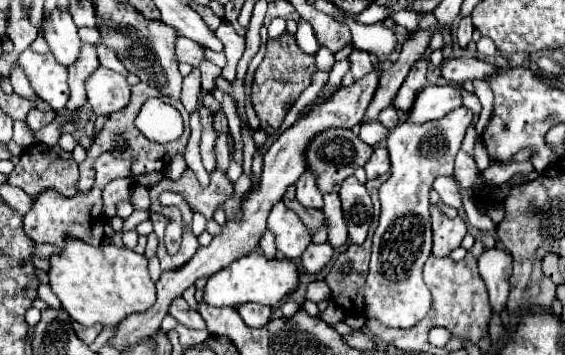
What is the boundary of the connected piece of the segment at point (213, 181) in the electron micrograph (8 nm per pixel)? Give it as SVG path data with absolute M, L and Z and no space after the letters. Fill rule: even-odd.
M186 169L178 181L162 179L154 187L150 187L150 199L154 205L154 195L160 195L162 191L178 191L192 207L192 211L200 211L206 219L210 219L216 211L216 207L232 197L232 183L222 171L210 173L210 185L200 187L194 173Z

